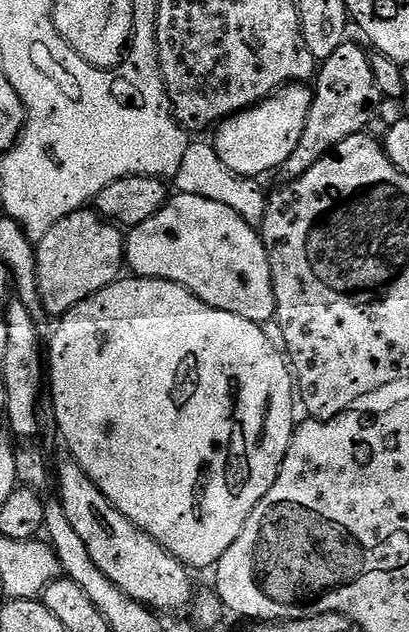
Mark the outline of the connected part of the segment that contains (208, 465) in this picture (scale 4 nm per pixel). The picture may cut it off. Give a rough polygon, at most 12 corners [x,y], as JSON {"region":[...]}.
{"region":[[122,276],[60,315],[72,461],[194,571],[287,456],[258,323]]}

